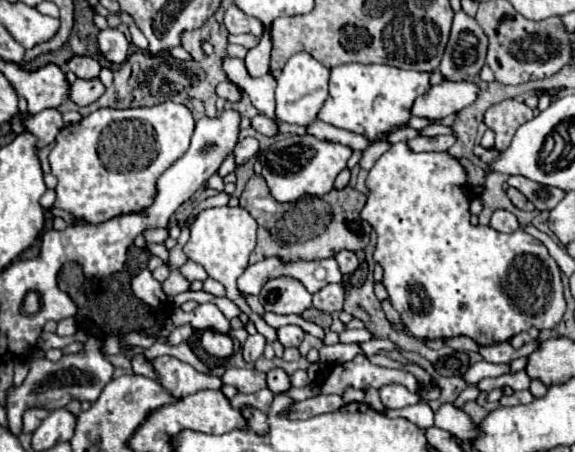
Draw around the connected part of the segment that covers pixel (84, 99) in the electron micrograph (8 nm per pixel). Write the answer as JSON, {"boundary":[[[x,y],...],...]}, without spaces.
{"boundary":[[[76,79],[76,83],[70,89],[70,101],[74,101],[78,107],[86,107],[96,99],[100,99],[102,95],[104,95],[104,85],[100,83],[100,79],[92,81]]]}

